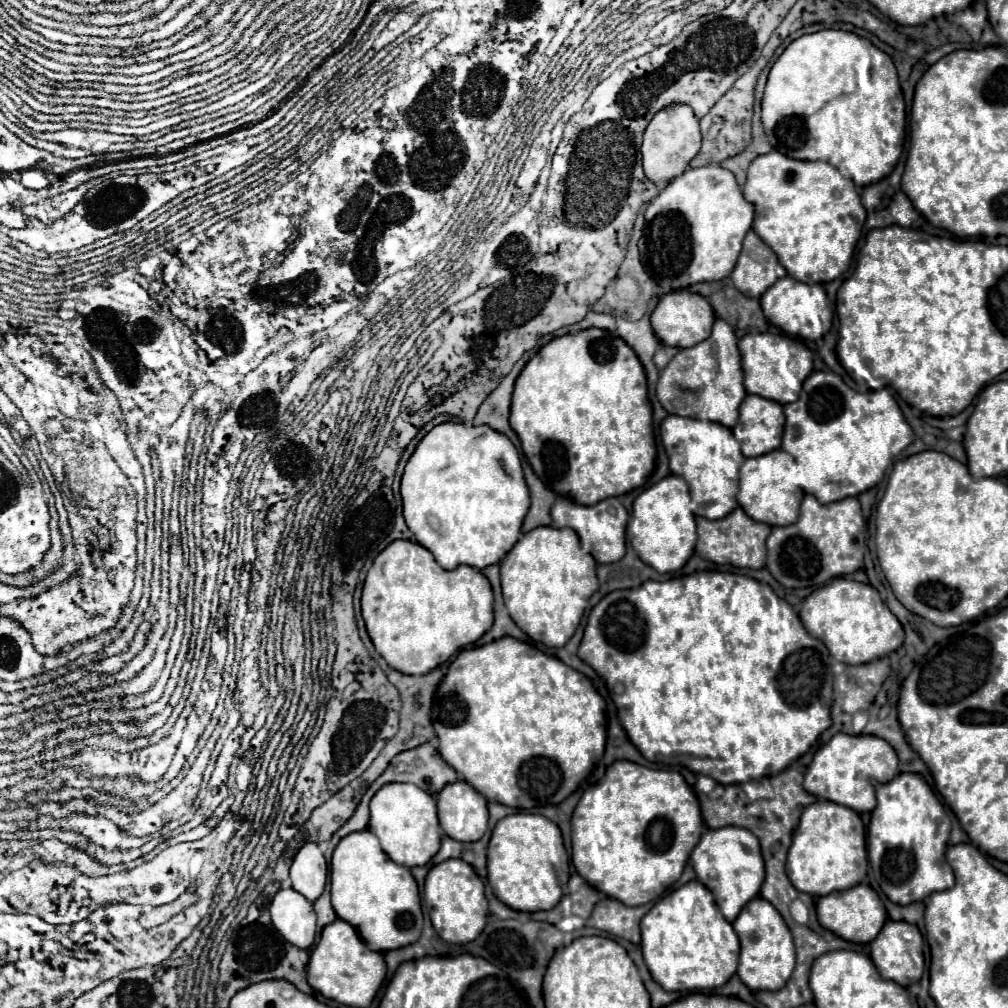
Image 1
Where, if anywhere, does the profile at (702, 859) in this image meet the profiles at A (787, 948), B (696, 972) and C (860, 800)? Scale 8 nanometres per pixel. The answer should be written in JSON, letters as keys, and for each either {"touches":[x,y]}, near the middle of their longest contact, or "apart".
{"A":{"touches":[743,907]},"B":{"touches":[714,899]},"C":"apart"}

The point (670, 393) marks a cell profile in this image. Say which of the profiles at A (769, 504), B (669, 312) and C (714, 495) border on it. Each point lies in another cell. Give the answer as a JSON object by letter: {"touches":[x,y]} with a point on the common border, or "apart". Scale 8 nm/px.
{"A":"apart","B":{"touches":[702,340]},"C":{"touches":[701,420]}}

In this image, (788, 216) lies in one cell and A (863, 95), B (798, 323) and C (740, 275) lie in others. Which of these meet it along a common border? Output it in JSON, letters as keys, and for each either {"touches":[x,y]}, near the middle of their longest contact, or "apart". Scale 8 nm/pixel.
{"A":{"touches":[819,161]},"B":{"touches":[804,282]},"C":{"touches":[771,250]}}

